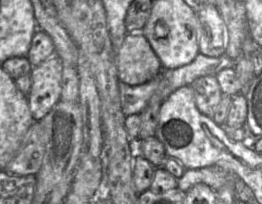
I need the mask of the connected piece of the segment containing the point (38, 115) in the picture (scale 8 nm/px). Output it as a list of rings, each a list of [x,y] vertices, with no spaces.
[[[52,56],[32,68],[32,85],[27,98],[35,121],[43,119],[61,100],[62,70],[63,63],[58,56]]]

